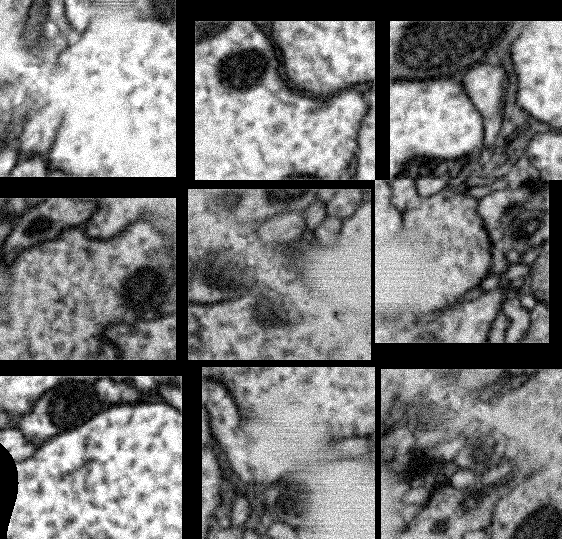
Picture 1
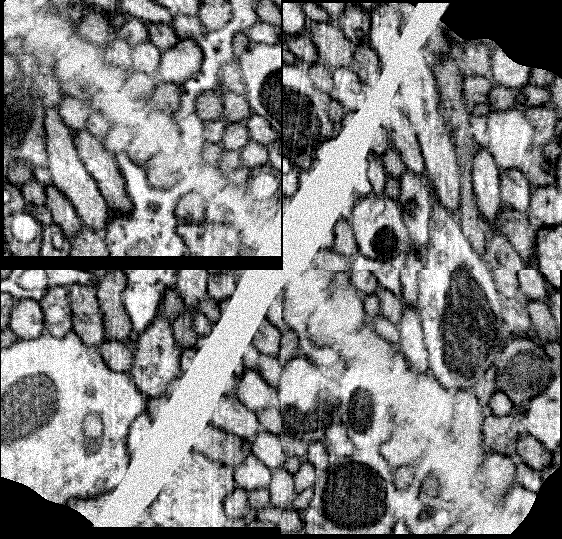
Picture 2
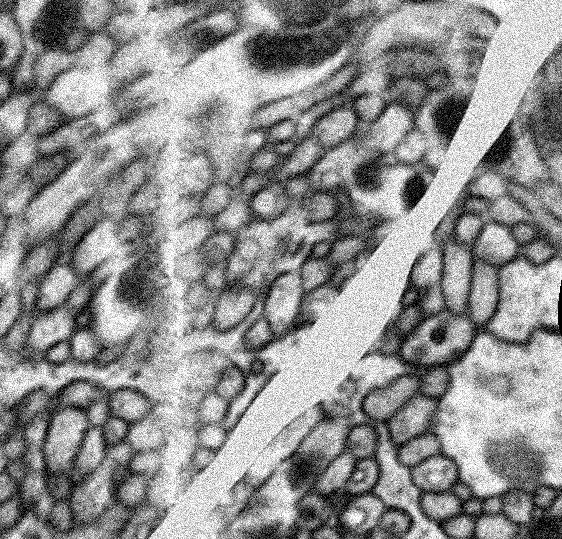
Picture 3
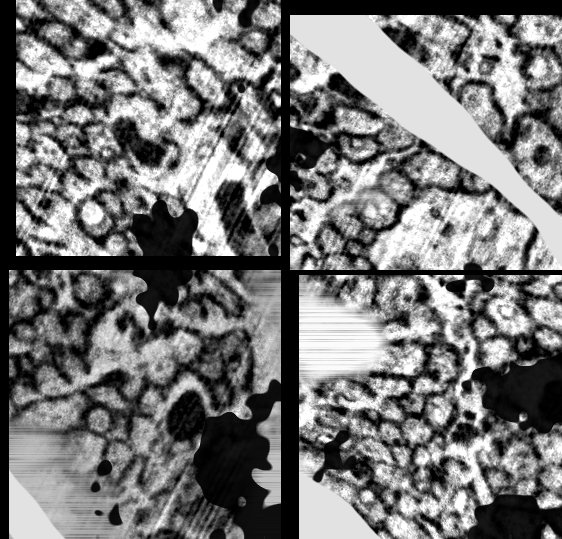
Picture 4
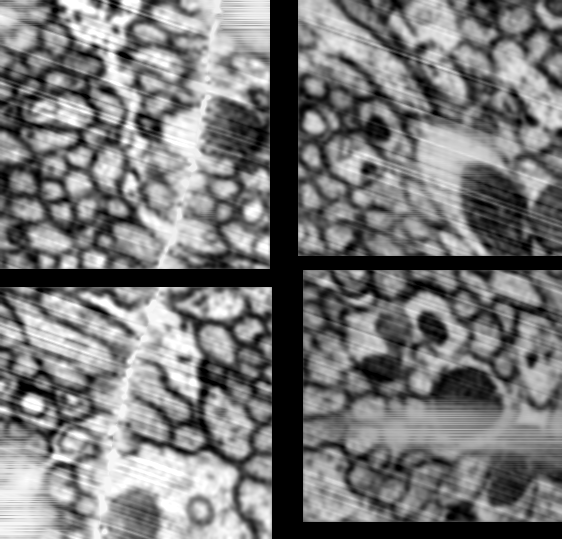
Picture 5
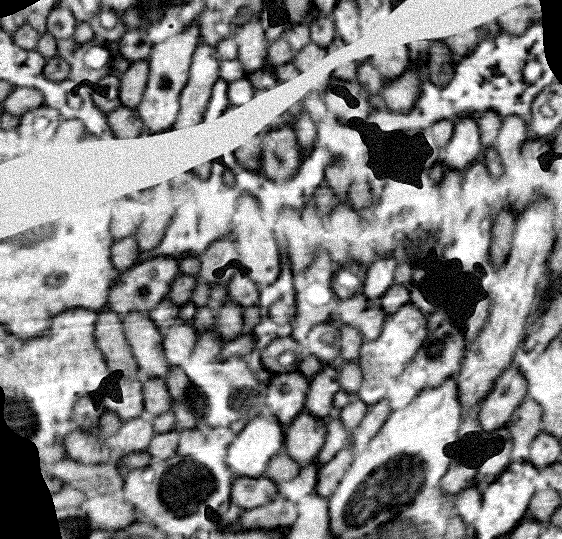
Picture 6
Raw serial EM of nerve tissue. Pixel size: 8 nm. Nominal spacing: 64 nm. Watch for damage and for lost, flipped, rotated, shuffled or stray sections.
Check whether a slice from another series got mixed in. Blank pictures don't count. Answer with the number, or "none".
1

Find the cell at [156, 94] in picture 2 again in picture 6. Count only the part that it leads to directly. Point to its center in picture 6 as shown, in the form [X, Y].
[304, 130]

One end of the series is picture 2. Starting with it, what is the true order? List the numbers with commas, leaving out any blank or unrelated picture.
2, 5, 6, 3, 4

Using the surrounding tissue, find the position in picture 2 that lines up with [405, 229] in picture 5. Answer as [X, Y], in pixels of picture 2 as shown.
[382, 306]

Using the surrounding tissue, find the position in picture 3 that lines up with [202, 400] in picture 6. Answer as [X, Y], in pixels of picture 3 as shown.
[407, 194]

